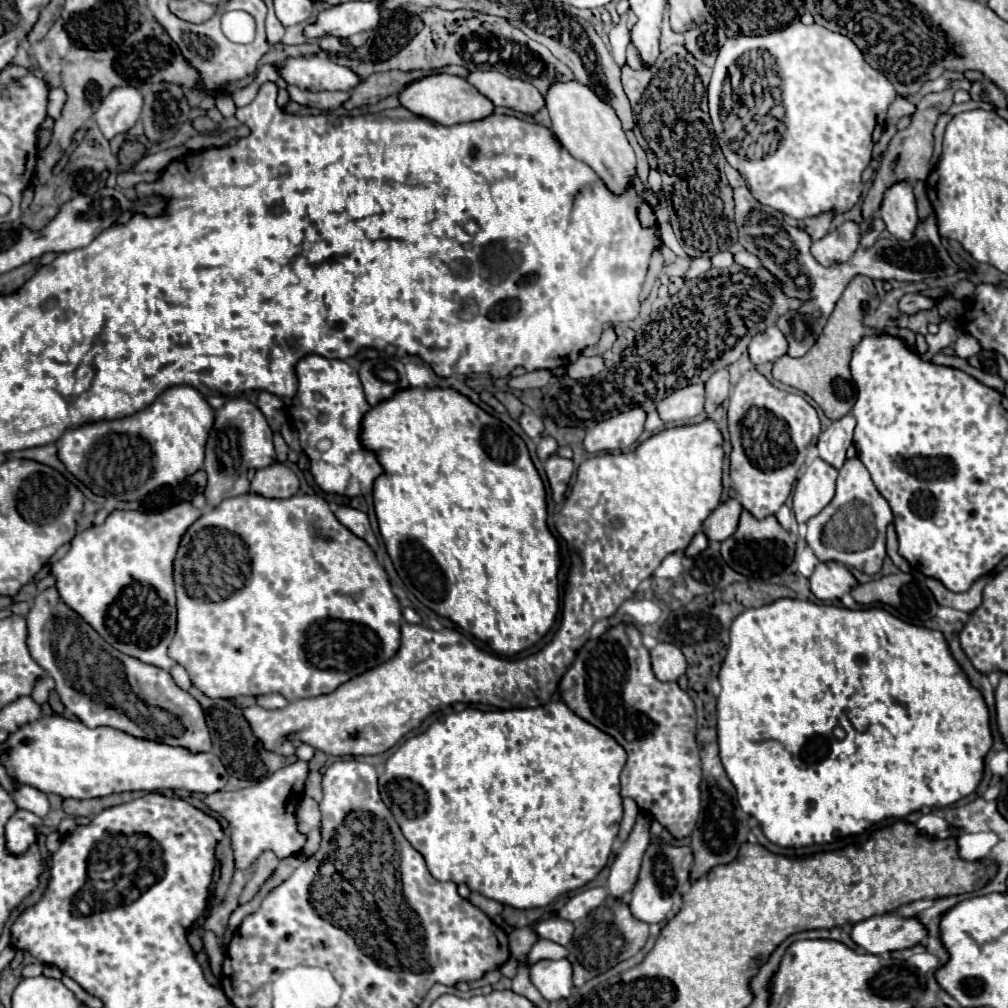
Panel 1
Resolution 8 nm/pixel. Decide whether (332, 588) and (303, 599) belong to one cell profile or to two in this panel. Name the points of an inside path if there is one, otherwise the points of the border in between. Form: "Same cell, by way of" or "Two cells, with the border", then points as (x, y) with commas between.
Same cell, by way of (322, 582)

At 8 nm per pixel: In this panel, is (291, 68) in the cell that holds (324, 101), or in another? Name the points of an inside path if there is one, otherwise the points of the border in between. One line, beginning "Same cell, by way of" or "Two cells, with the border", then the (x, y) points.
Two cells, with the border (289, 85), (295, 85), (299, 88), (310, 90), (311, 92), (342, 90), (350, 93)

